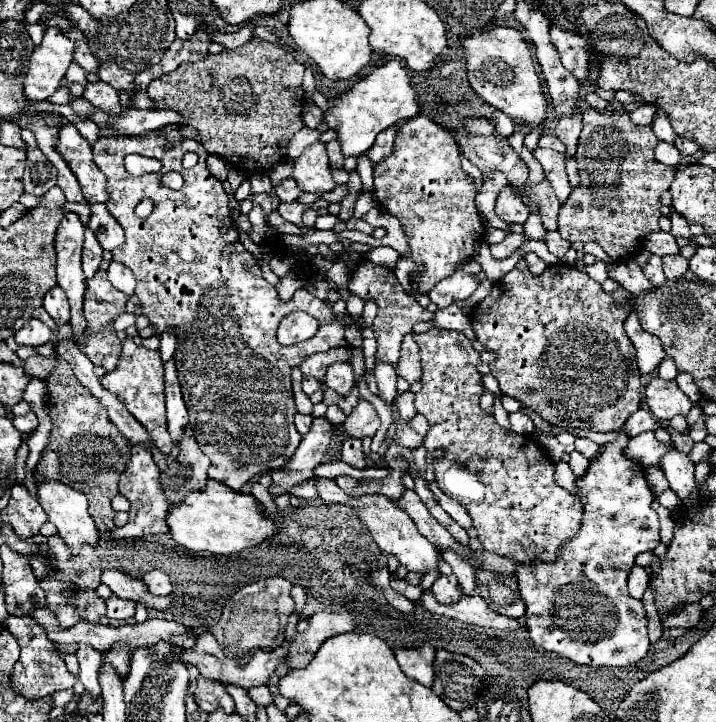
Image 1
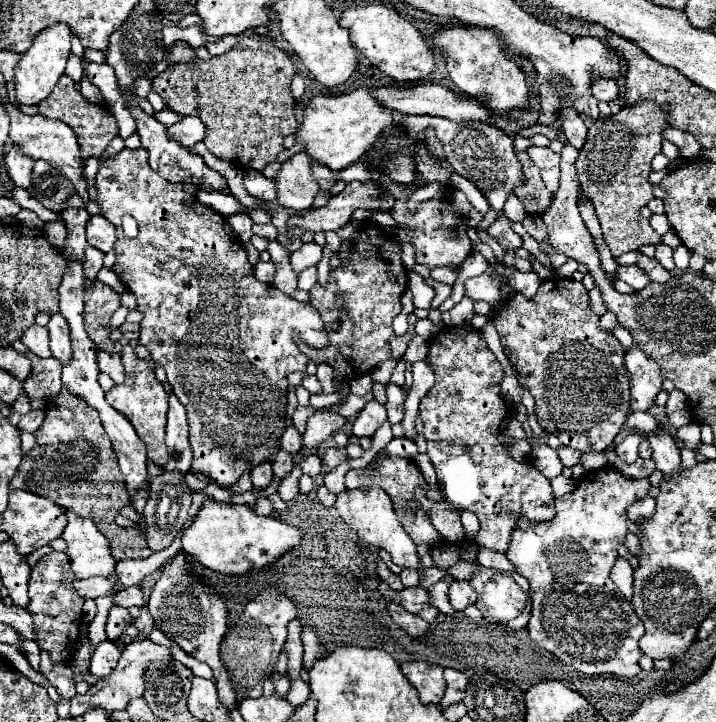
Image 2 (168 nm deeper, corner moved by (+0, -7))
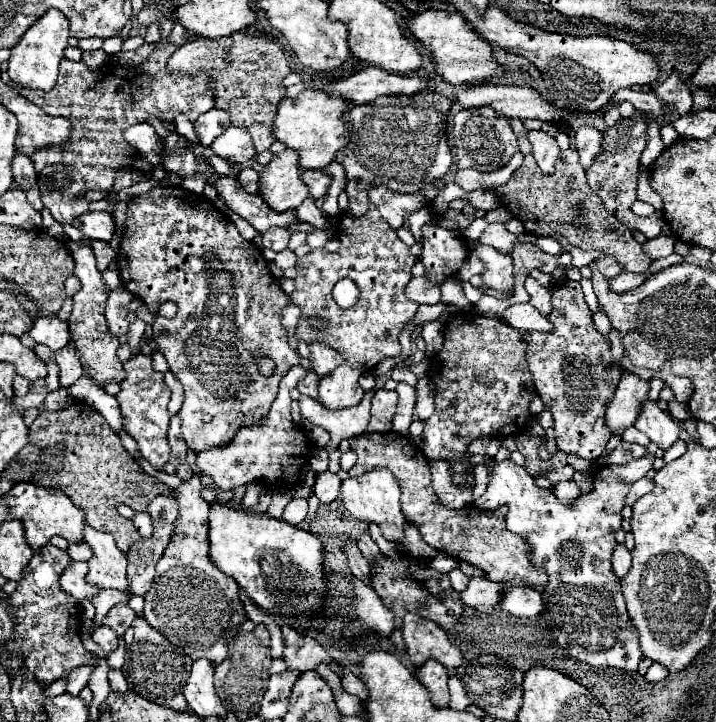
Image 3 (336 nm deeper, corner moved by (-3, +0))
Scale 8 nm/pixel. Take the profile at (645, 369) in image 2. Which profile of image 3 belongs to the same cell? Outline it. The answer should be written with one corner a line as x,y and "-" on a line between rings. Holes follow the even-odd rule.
625,374
621,378
605,414
605,424
613,436
621,436
629,426
635,424
639,416
639,402
647,400
647,390
649,382
635,374

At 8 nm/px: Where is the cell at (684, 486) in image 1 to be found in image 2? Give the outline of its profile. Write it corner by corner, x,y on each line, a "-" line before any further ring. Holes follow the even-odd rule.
660,427
656,433
648,433
648,441
652,447
652,461
656,463
658,471
662,471
666,477
672,477
682,469
680,451
666,429

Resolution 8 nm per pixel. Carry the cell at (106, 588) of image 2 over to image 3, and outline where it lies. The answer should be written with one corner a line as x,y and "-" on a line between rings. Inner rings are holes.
73,560
61,572
61,588
77,600
93,598
99,592
99,588
91,588
91,584
85,582
85,576
87,576
87,564

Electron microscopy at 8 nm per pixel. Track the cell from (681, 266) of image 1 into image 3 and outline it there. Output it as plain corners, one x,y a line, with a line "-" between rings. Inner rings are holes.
575,148
563,150
555,162
555,172
545,174
535,164
533,156
527,154
523,164
513,172
511,180
503,186
493,188
493,194
499,202
509,208
509,212
519,218
525,226
525,232
543,238
543,236
563,236
571,246
577,246
585,252
599,250
605,256
613,256
627,272
647,272
651,258
643,252
641,244
631,236
631,230
615,220
605,208
599,196
589,188
585,180
585,170
579,164
579,154

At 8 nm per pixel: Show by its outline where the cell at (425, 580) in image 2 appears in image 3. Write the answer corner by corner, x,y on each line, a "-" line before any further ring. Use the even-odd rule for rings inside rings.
459,568
451,570
449,578
451,578
451,584
453,584
453,590
457,590
457,592
463,592
467,588
467,584
469,584
469,578

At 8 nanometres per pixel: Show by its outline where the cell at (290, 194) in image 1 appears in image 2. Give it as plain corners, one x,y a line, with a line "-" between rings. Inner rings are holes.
248,171
244,177
244,187
252,197
262,201
276,201
276,181
266,179
260,171

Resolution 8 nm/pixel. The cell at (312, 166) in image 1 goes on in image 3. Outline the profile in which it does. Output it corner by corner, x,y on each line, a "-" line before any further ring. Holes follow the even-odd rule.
289,148
275,154
259,174
259,196
275,212
295,210
307,198
307,186
299,180
299,156

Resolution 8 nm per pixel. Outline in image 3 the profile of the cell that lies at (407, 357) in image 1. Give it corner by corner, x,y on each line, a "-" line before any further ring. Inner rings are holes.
397,366
397,368
393,368
391,370
391,378
395,380
395,382
407,382
409,386
415,386
417,384
417,376
409,370
409,366

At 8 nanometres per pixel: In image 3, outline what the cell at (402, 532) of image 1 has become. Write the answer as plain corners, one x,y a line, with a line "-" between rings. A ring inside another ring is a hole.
375,468
371,472
365,472
361,476
355,478
347,478
341,484
341,500
345,504
345,508
357,518
363,520
367,524
377,524
381,528
381,534
391,540
391,542
401,542
403,540
403,524
405,518
401,516
401,508
399,508
399,484
395,480
395,476
387,470
387,468

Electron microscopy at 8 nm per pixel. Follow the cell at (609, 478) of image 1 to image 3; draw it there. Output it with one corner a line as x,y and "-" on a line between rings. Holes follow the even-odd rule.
645,454
639,460
631,460
623,466
605,466
597,470
595,480
593,480
593,490
587,494
581,494
577,504
567,508
563,506
555,494
547,488
539,488
535,480
525,472
523,466
517,466
511,460
495,462
495,460
485,460
483,464
489,470
489,482
487,490
479,500
475,500
475,506
483,510
493,510
499,506
509,506
507,512
507,530
523,536
531,550
533,550
533,562
537,568
545,568
549,578
561,578
561,588
557,588
557,580
549,580
549,584
555,584
555,588
545,590
545,608
543,608
543,618
549,626
549,632
557,646
561,650
553,650
553,668
559,670
561,674
577,680
579,684
587,684
589,678
595,672
637,672
637,664
643,660
643,654
639,650
639,636
635,636
635,630
631,628
631,618
627,616
625,610
625,600
621,594
621,584
619,578
615,576
611,568
611,554
615,550
615,532
621,528
621,510
625,506
625,496
631,488
633,482
643,478
651,468
655,456

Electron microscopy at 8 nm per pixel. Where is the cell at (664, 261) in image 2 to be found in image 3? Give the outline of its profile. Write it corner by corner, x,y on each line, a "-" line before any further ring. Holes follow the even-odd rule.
659,234
657,238
647,240
643,244
643,252
647,252
647,256
651,258
665,258
673,252
673,246
675,246
675,238
671,238
669,234

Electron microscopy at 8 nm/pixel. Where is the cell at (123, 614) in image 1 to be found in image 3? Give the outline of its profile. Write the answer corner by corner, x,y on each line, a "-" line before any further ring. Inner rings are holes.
115,604
107,616
103,618
103,624
109,626
111,630
115,630
119,636
123,636
123,632
131,626
131,622
135,620
135,612
127,606
127,604

